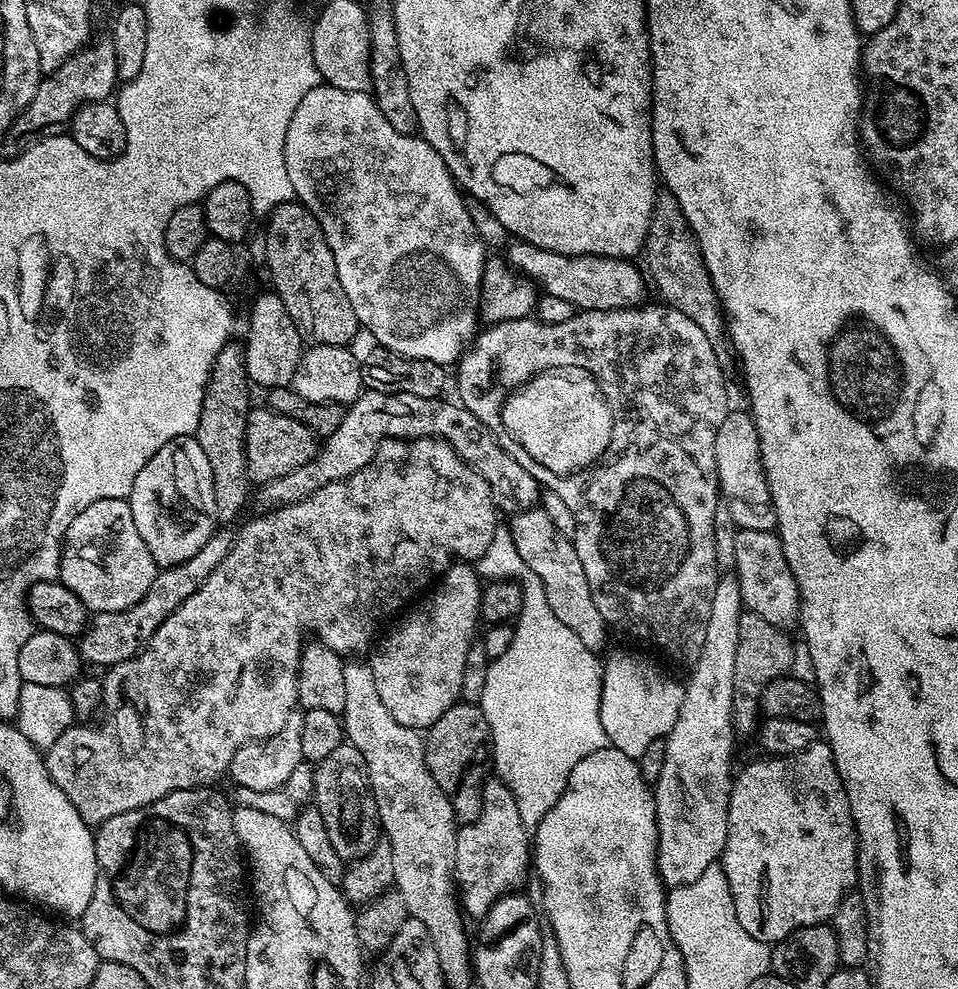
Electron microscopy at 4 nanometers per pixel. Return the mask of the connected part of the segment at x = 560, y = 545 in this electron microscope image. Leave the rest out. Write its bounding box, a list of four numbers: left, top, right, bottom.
[510,508,610,653]

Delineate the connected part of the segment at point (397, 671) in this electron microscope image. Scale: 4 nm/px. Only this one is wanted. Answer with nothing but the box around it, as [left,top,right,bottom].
[371,562,482,730]

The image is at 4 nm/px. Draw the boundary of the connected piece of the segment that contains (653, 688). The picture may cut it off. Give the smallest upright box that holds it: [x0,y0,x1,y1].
[600,652,685,758]

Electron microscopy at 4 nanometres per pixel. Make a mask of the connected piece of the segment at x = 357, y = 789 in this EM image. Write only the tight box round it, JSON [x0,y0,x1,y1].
[312,744,381,862]

